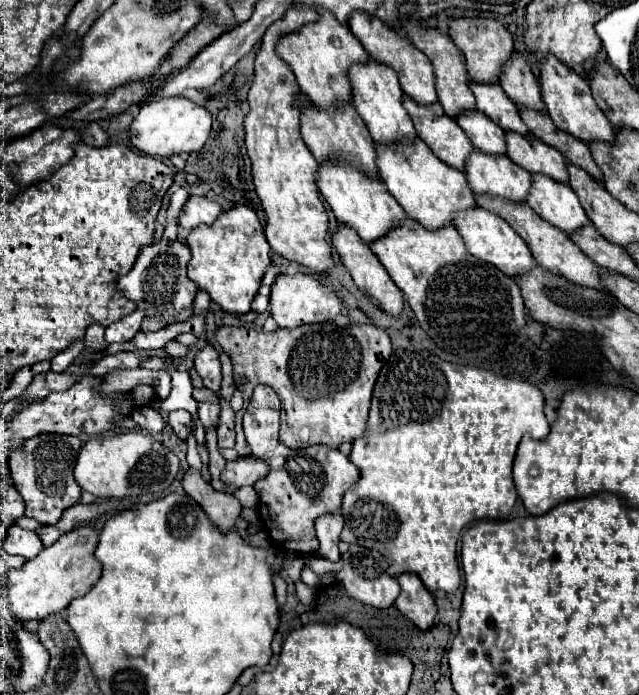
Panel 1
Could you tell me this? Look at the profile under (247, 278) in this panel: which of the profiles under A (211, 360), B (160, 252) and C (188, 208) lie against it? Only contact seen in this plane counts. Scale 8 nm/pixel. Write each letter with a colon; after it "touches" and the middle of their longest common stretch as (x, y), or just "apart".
A: apart
B: touches (187, 266)
C: touches (204, 223)

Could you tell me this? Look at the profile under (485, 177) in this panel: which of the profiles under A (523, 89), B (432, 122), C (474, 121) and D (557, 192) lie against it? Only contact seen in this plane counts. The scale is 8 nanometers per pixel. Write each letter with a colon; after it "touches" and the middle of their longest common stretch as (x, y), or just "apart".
A: apart
B: touches (465, 159)
C: touches (488, 154)
D: touches (529, 189)

